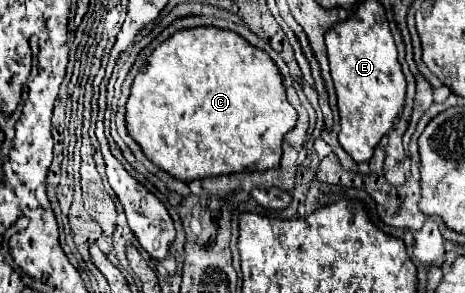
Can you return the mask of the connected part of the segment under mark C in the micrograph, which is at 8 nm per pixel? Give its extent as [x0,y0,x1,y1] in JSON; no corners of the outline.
[125,26,297,182]

